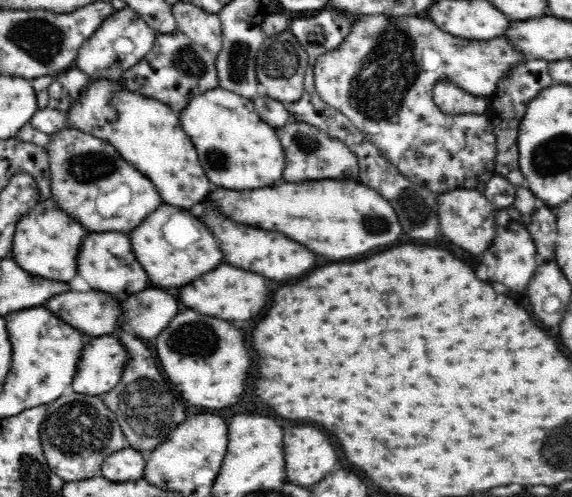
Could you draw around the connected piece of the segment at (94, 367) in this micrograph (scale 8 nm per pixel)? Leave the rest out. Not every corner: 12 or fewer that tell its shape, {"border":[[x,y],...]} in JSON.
{"border":[[92,337],[74,377],[80,395],[116,387],[126,349],[116,337]]}

